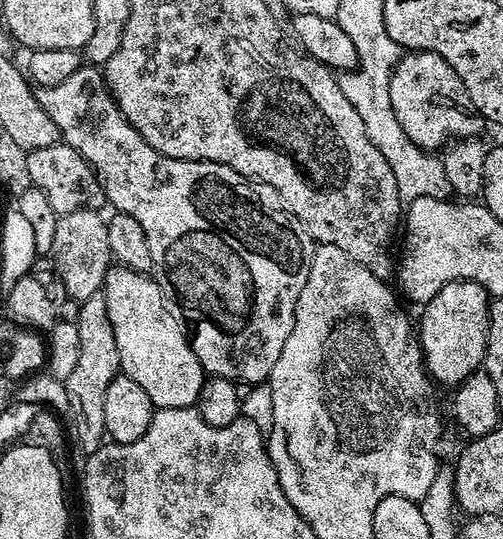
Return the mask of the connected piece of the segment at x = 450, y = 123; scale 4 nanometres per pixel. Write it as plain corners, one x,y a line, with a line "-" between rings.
434,50
403,53
390,77
388,96
394,118
408,132
408,140
427,152
441,151
451,140
477,139
484,127
483,116
472,104
468,88
464,88
452,64

